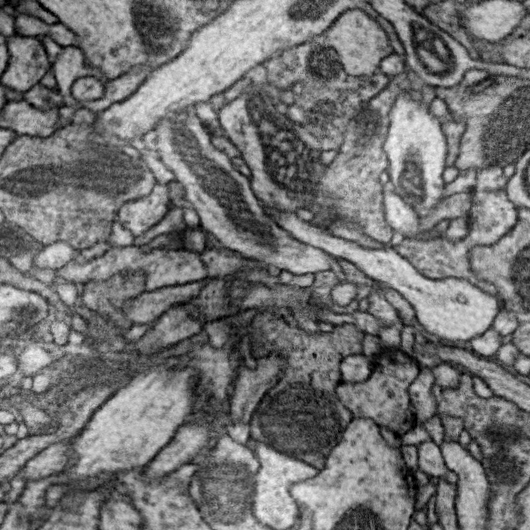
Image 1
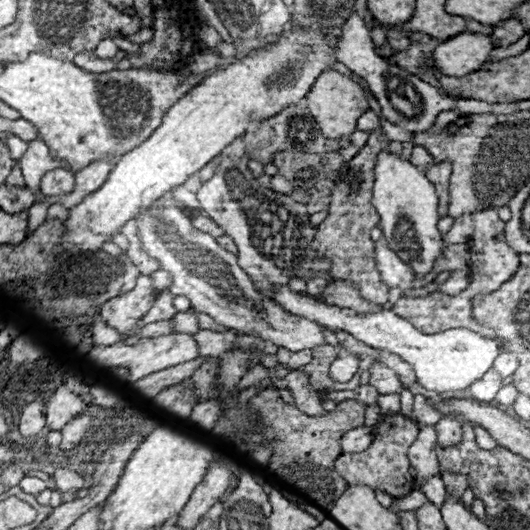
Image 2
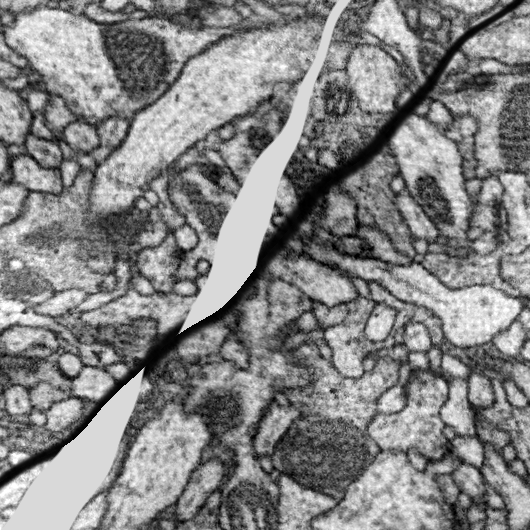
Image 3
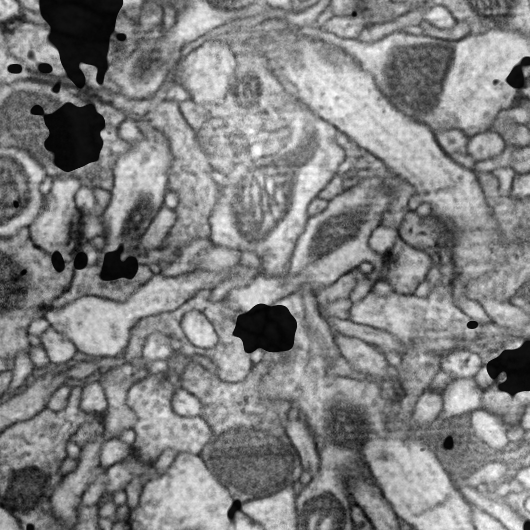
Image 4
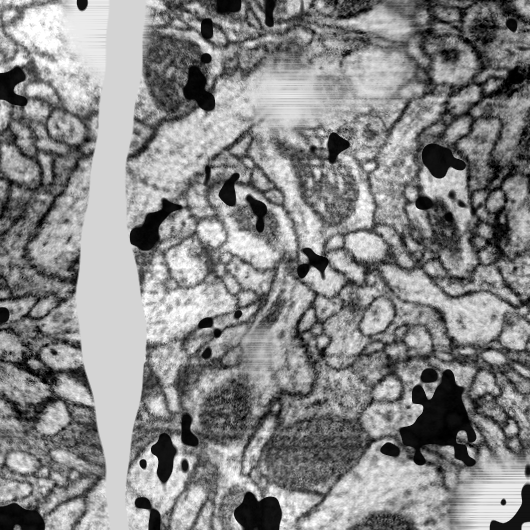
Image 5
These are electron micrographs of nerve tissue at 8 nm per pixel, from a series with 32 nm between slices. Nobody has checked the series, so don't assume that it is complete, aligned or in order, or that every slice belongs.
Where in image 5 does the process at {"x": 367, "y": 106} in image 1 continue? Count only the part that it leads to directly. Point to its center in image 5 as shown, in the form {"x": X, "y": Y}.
{"x": 396, "y": 166}

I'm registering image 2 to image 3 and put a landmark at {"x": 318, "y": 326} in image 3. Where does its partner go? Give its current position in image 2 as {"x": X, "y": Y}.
{"x": 280, "y": 370}

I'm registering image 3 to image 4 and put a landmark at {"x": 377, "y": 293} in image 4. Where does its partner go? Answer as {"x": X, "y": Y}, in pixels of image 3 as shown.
{"x": 190, "y": 292}

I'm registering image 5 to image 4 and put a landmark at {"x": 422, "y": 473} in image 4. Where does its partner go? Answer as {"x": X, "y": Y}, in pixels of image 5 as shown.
{"x": 151, "y": 464}

